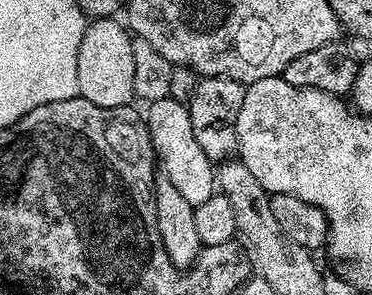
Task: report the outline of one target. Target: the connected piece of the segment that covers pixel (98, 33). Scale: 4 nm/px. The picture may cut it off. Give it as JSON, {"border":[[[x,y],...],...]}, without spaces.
{"border":[[[118,19],[91,20],[84,31],[78,56],[80,96],[105,109],[130,105],[135,100],[132,74],[132,37],[127,26]]]}

